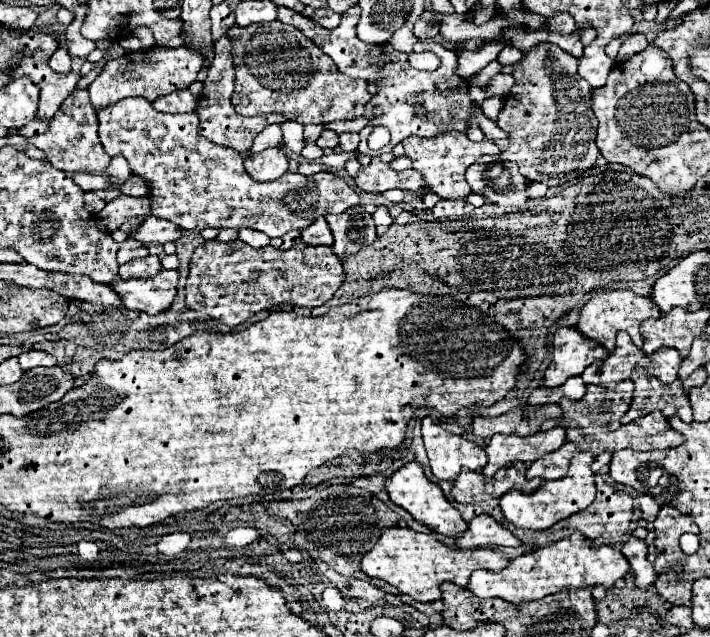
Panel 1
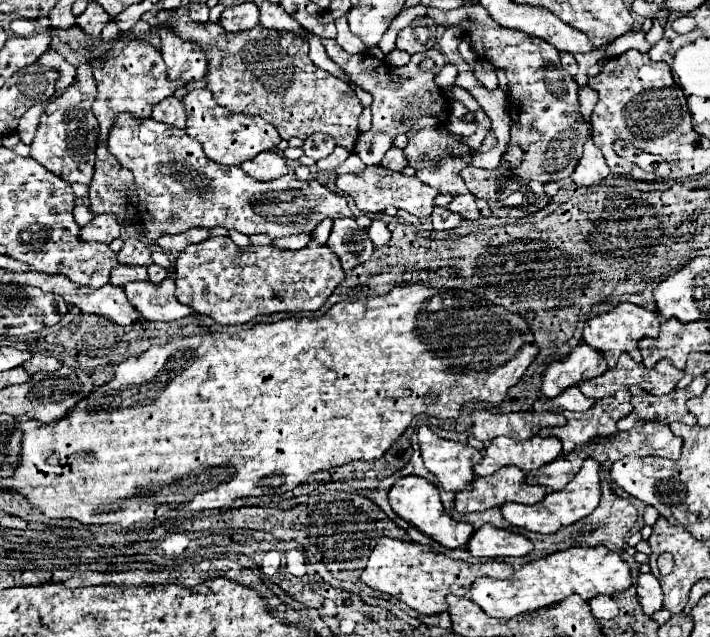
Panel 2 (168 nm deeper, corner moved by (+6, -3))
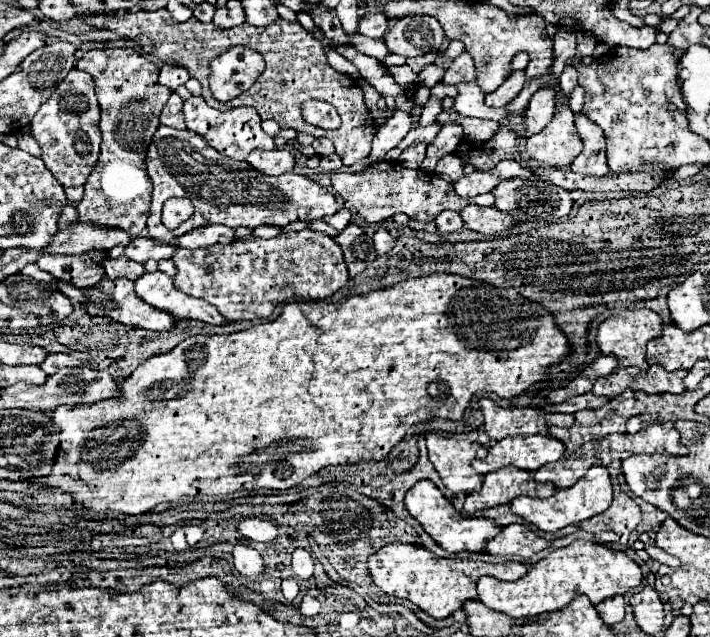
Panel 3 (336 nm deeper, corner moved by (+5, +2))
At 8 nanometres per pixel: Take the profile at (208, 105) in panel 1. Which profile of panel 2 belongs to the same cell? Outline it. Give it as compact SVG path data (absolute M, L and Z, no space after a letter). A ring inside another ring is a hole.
M192 90L184 98L184 110L186 110L186 134L190 138L196 138L210 160L224 164L224 166L240 166L244 160L254 158L256 154L264 150L274 150L282 138L276 128L272 128L266 120L260 116L244 116L244 114L232 114L226 108L218 106L212 98L212 94L202 90Z

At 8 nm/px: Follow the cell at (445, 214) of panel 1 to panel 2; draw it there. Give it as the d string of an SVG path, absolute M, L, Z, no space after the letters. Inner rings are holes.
M434 208L434 212L432 212L434 230L454 230L460 226L460 222L462 222L460 214L450 212L448 208Z

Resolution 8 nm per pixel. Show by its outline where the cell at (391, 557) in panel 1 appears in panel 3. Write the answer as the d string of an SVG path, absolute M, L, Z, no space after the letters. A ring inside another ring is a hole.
M389 543L381 547L367 559L369 573L373 583L381 587L387 595L407 599L423 609L427 615L435 619L449 617L453 611L461 609L467 599L475 599L475 585L481 575L491 575L503 581L517 581L527 573L527 567L519 561L505 561L505 563L483 563L471 559L439 559L433 551L411 545L411 543Z

